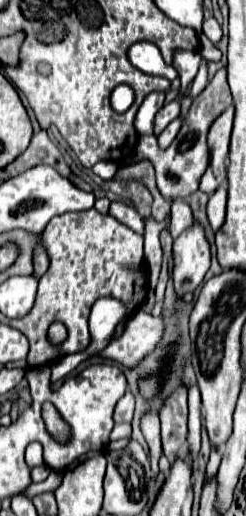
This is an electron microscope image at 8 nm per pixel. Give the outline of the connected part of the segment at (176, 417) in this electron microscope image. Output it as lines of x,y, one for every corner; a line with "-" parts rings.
178,386
160,406
160,422
162,422
162,448
164,454
172,460
180,446
186,442
186,420
188,420
188,406
186,406
186,386

